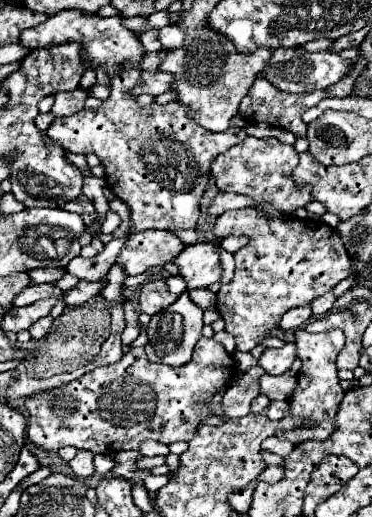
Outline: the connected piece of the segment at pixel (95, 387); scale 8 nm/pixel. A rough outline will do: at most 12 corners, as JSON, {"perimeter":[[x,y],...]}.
{"perimeter":[[201,338],[179,368],[131,348],[27,398],[35,446],[189,442],[223,416],[235,360]]}

